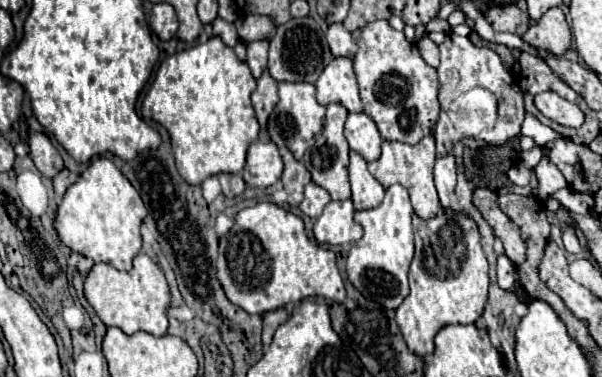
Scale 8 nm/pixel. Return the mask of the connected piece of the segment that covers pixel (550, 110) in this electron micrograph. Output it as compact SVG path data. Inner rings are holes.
M544 91L536 97L536 107L542 115L546 115L550 121L560 123L564 127L580 127L584 123L584 113L578 109L578 105L558 97L556 93Z

